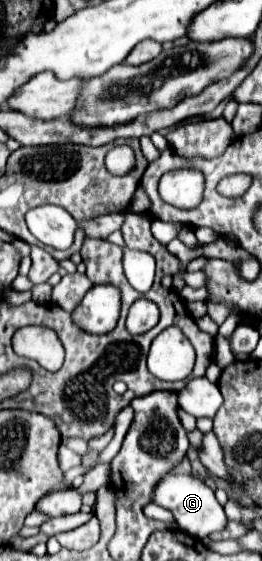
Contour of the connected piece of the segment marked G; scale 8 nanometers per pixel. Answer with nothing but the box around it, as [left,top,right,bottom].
[152,472,228,538]

